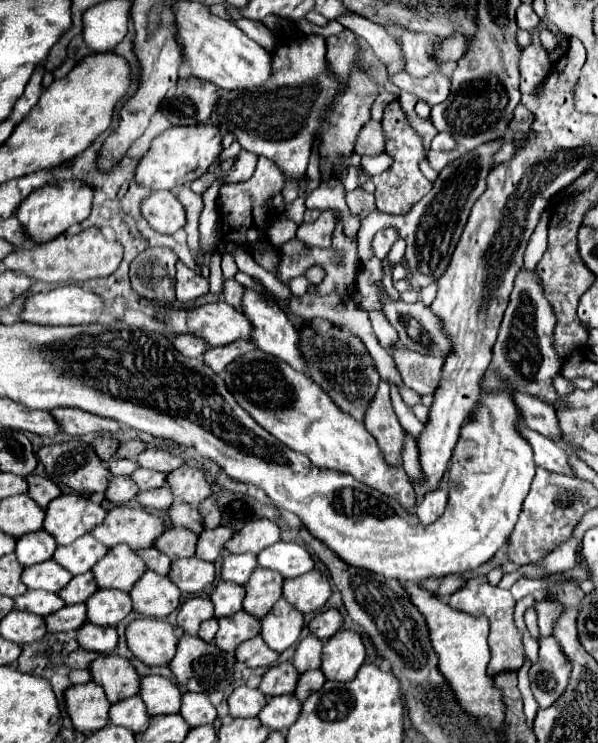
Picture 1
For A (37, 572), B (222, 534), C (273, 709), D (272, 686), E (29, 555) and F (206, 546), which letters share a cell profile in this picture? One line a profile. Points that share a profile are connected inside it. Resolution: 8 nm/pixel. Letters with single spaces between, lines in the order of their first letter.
A
B F
C
D
E

